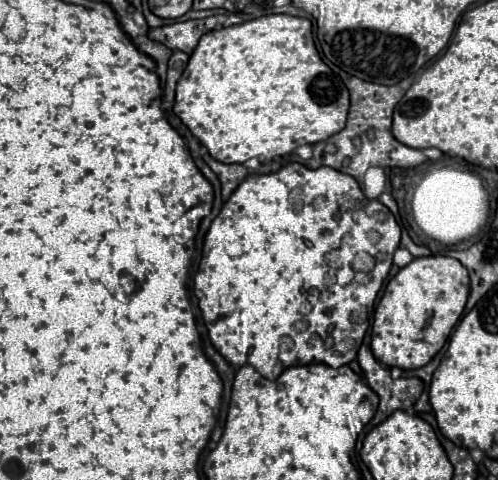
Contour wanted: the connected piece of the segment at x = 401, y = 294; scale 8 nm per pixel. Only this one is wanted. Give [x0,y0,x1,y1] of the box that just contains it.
[371,257,469,369]

